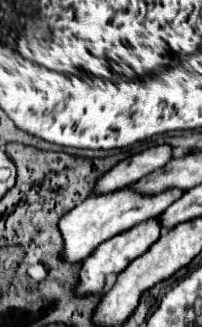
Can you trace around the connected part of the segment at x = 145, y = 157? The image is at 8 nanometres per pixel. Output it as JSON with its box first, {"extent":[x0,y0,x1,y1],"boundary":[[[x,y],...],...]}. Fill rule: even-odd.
{"extent":[93,145,171,195],"boundary":[[[157,145],[147,151],[141,151],[133,157],[123,159],[113,169],[109,169],[101,179],[97,179],[93,187],[93,195],[105,195],[119,189],[125,189],[133,185],[137,179],[149,175],[151,171],[163,167],[171,161],[171,147],[169,145]]]}

